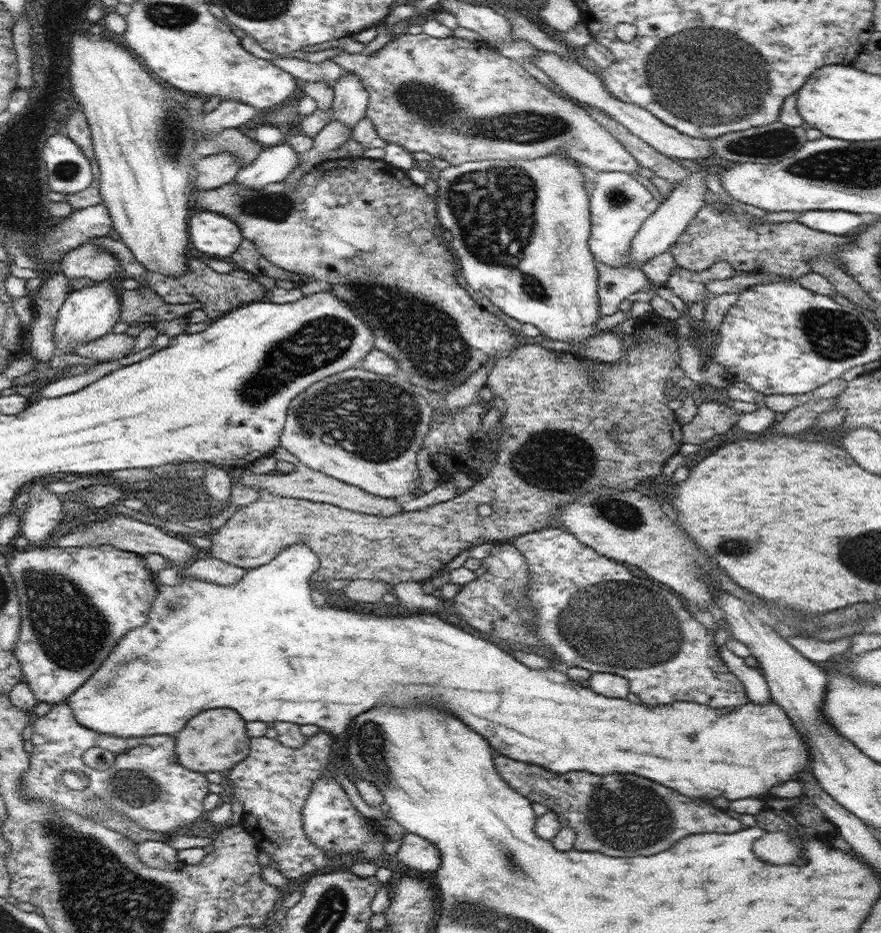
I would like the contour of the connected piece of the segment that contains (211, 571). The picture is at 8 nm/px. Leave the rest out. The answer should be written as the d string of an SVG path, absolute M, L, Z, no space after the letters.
M212 556L198 558L192 566L182 572L182 576L194 577L224 586L232 586L244 578L247 570L218 560Z

